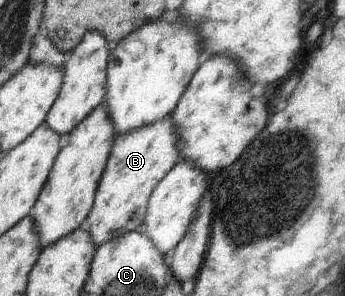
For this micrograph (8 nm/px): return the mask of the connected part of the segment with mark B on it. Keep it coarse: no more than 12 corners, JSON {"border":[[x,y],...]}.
{"border":[[171,116],[116,138],[84,224],[97,247],[142,228],[182,155]]}

